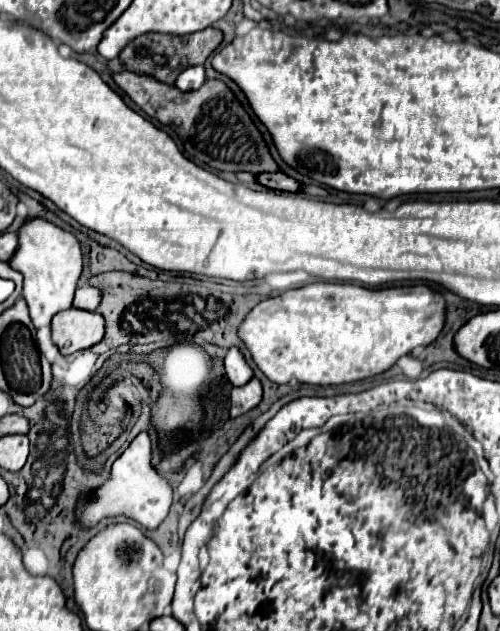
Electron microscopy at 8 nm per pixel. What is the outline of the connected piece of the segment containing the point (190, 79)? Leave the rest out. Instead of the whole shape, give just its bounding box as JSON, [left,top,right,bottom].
[175,66,205,92]

